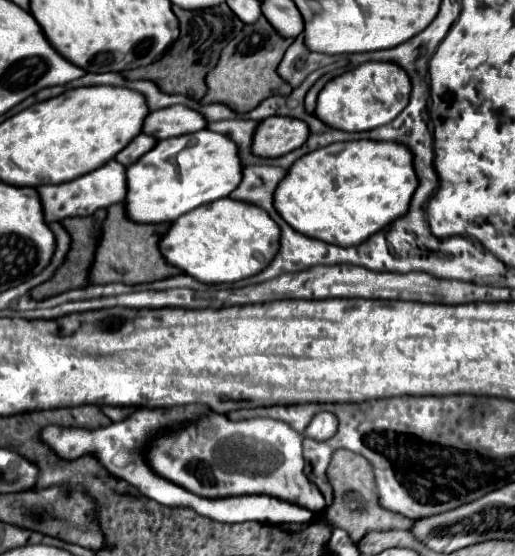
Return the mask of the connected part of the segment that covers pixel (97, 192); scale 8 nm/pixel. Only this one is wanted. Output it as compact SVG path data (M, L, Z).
M110 159L102 167L94 169L92 173L86 173L86 175L74 179L74 181L60 183L60 185L42 185L42 187L38 187L36 191L40 195L44 221L52 223L52 221L62 221L66 217L84 217L84 215L88 217L98 209L120 203L126 195L126 173L124 171L126 171L124 165Z

